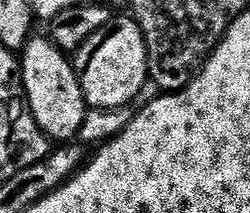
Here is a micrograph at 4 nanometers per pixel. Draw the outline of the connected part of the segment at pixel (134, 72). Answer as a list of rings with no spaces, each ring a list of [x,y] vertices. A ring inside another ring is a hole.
[[[116,18],[110,25],[93,32],[84,43],[80,43],[73,55],[73,66],[77,76],[77,87],[87,98],[88,108],[91,109],[123,109],[139,95],[143,82],[148,82],[147,70],[147,42],[143,31],[134,18]]]

